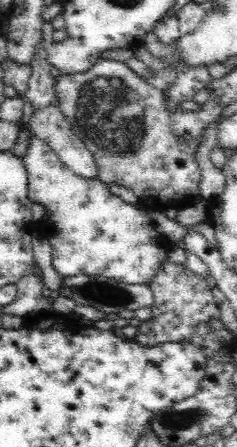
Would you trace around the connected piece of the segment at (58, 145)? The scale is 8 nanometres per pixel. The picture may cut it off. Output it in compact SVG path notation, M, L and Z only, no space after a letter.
M56 100L48 105L48 109L34 112L29 127L75 175L98 180L98 167L93 155L84 147L81 139L72 134L72 128L60 112Z

